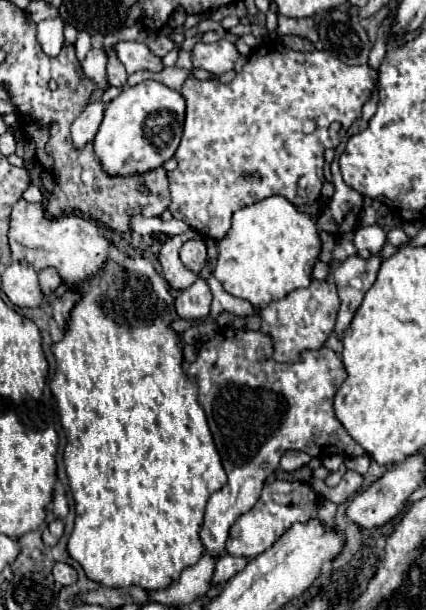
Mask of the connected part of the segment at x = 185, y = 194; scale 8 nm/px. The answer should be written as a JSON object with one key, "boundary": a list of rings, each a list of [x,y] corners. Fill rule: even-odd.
{"boundary":[[[281,43],[255,49],[243,71],[237,73],[229,85],[189,77],[181,89],[187,101],[187,117],[181,145],[175,153],[179,165],[175,171],[167,173],[171,215],[185,221],[203,237],[223,239],[231,227],[231,215],[265,197],[283,195],[297,207],[315,203],[325,183],[323,151],[337,147],[349,125],[361,117],[361,107],[371,97],[375,81],[377,71],[369,65],[349,67],[329,51],[293,51]],[[309,123],[313,125],[311,131],[307,131]],[[333,123],[341,125],[335,137],[329,135]]]}

